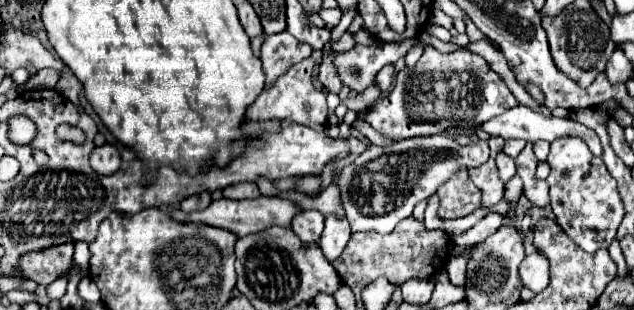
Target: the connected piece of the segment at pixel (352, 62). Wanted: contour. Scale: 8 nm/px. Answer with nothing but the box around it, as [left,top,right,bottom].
[334,38,419,92]

